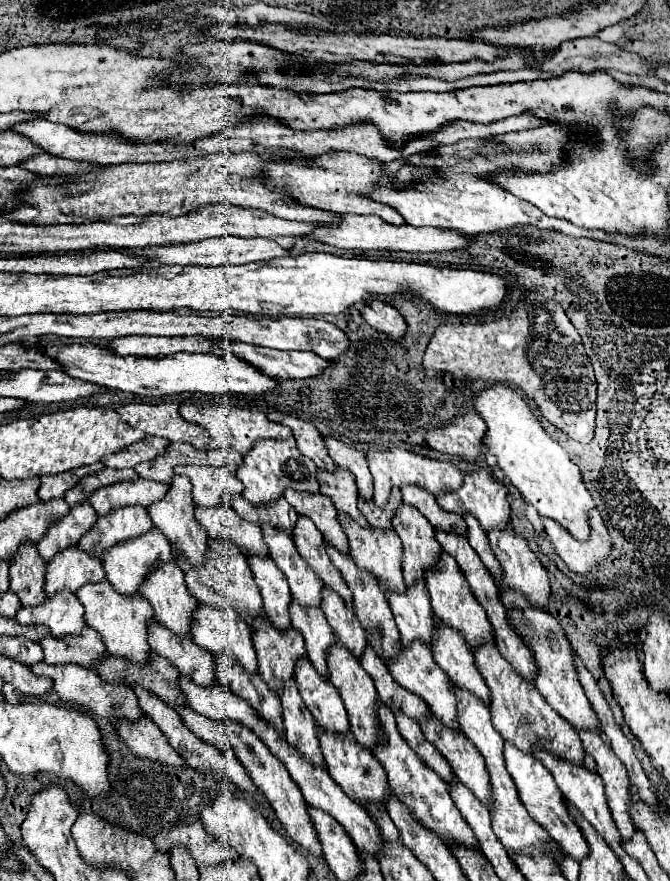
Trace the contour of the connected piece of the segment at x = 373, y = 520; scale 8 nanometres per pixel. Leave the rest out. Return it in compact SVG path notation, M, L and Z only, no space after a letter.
M393 489L391 491L391 497L389 497L389 503L381 509L377 507L375 503L365 503L359 499L359 511L365 515L365 519L369 521L371 527L377 527L377 529L391 529L391 519L395 515L395 511L399 509L401 505L401 491L399 489Z

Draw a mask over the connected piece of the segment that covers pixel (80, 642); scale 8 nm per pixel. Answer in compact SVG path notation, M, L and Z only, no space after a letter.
M85 627L79 637L45 637L39 641L45 653L45 663L49 665L65 665L65 663L77 663L87 669L95 667L101 659L107 657L107 649L97 635L95 629Z

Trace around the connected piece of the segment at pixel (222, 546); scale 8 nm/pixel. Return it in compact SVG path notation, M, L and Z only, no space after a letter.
M209 539L209 543L211 543L211 551L209 551L203 567L195 569L195 567L191 567L191 563L177 559L177 565L185 571L185 583L187 583L189 591L199 599L199 603L211 605L216 609L233 607L247 623L253 623L255 619L267 621L267 613L263 613L263 599L259 595L259 589L255 587L251 567L249 567L249 561L245 559L245 555L229 541L225 543L219 539Z

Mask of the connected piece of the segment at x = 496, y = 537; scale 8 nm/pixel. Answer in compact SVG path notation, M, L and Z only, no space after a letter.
M507 527L503 531L491 531L487 537L489 537L489 545L491 545L495 559L501 565L501 587L511 587L511 589L523 593L523 597L533 607L545 607L551 597L551 585L549 585L551 581L549 581L547 569L535 557L529 543L521 535L517 535L511 527Z

